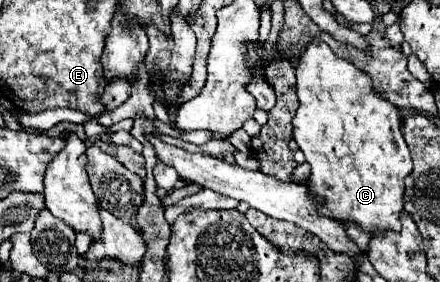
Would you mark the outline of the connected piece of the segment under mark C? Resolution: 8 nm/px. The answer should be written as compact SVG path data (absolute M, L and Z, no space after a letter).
M312 38L312 42L298 58L296 94L300 108L294 116L294 140L304 152L306 162L312 166L308 190L324 198L320 214L342 222L354 220L366 232L388 228L400 230L398 214L404 208L404 178L412 172L412 160L410 150L402 138L402 120L398 108L372 88L372 78L368 78L368 74L364 74L352 62L336 56L320 38Z

